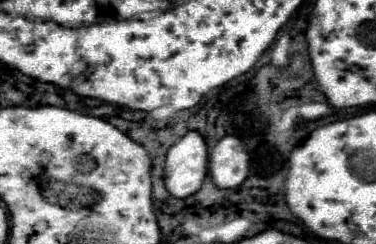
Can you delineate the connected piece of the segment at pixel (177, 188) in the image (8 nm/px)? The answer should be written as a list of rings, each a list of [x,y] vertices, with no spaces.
[[[188,131],[176,141],[166,155],[164,183],[166,189],[178,197],[190,197],[200,187],[208,173],[208,147],[198,131]]]

